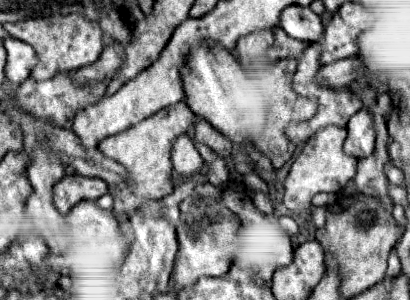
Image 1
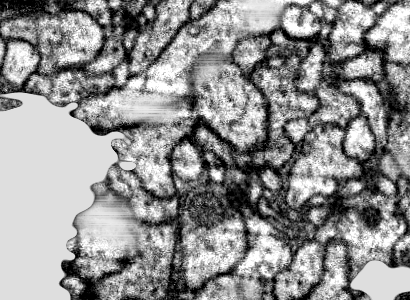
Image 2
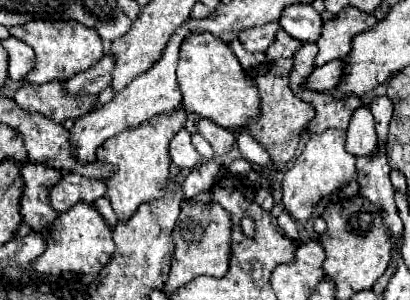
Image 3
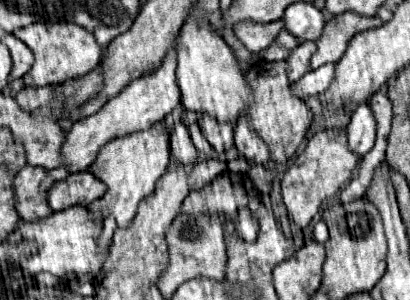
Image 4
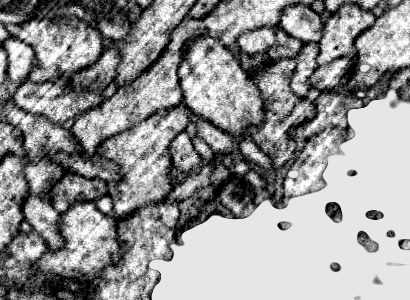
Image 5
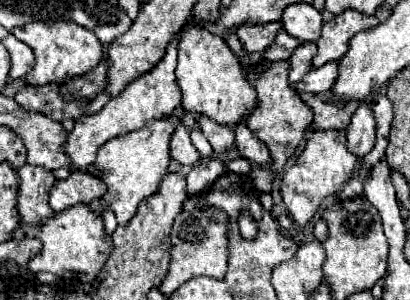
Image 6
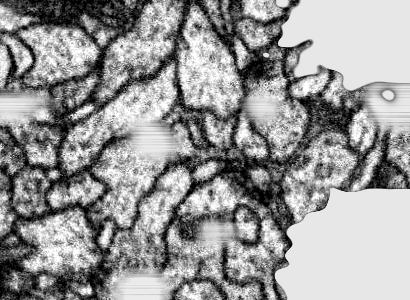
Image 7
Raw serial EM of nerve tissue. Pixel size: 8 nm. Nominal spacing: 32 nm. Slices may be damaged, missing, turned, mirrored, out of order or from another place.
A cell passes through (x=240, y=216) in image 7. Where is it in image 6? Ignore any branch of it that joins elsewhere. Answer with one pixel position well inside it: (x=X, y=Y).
(x=247, y=225)

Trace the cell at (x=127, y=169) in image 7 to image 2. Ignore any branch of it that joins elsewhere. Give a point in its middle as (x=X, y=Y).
(x=146, y=149)

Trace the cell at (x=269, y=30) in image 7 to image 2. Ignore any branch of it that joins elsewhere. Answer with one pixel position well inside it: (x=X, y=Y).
(x=250, y=51)

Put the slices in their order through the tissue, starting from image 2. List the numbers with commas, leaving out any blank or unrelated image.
2, 1, 5, 3, 6, 4, 7

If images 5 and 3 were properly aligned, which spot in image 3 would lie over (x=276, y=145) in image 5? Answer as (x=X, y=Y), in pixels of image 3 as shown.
(x=276, y=145)

